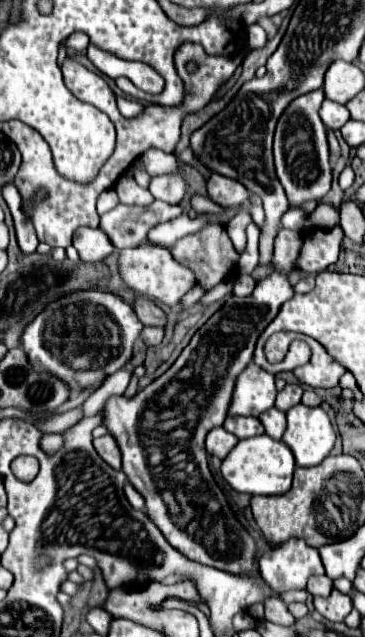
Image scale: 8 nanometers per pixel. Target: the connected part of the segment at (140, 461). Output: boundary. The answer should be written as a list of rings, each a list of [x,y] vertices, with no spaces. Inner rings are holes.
[[[282,229],[274,239],[274,255],[272,267],[274,271],[256,283],[256,289],[250,297],[230,295],[226,303],[196,331],[190,345],[182,351],[176,363],[170,367],[170,381],[166,389],[160,391],[140,391],[134,397],[108,397],[102,407],[104,427],[118,441],[122,453],[122,471],[128,481],[146,501],[146,513],[162,531],[166,541],[186,555],[192,561],[202,565],[210,565],[222,569],[232,575],[250,575],[260,577],[258,561],[256,561],[256,541],[238,521],[234,511],[230,511],[230,503],[218,483],[214,481],[208,467],[208,453],[204,449],[204,439],[210,429],[224,423],[230,407],[230,397],[234,389],[236,377],[246,369],[252,361],[256,341],[260,333],[268,327],[268,323],[278,315],[284,301],[294,295],[294,289],[288,281],[288,273],[296,267],[298,253],[302,249],[302,235],[298,231]]]

